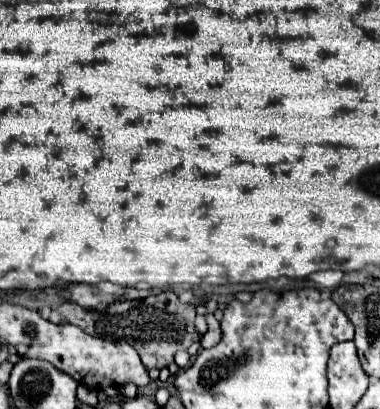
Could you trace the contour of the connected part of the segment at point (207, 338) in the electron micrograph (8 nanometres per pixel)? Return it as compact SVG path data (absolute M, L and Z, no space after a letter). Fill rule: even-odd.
M209 314L209 316L205 316L207 318L207 324L209 324L209 330L207 330L207 334L203 336L203 340L201 340L201 346L203 348L213 348L219 340L221 340L221 330L219 330L219 322L215 320L215 316L213 314Z

